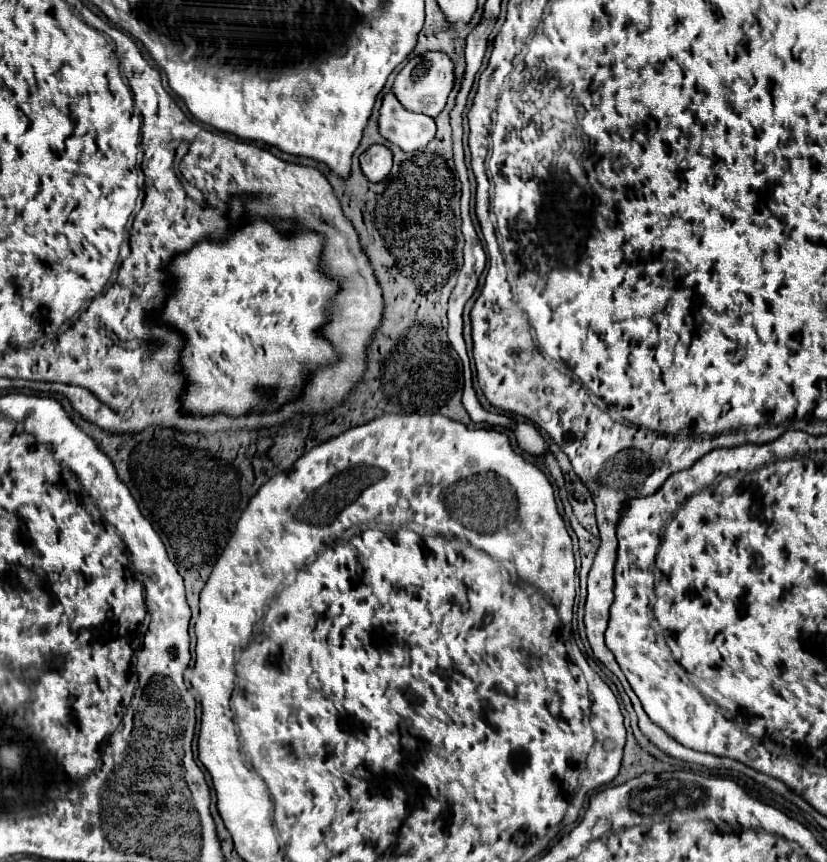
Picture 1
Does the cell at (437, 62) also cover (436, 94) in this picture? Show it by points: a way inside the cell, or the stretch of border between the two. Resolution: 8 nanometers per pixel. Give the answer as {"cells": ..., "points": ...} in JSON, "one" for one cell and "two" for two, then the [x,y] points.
{"cells":"one","points":[[433,78]]}

